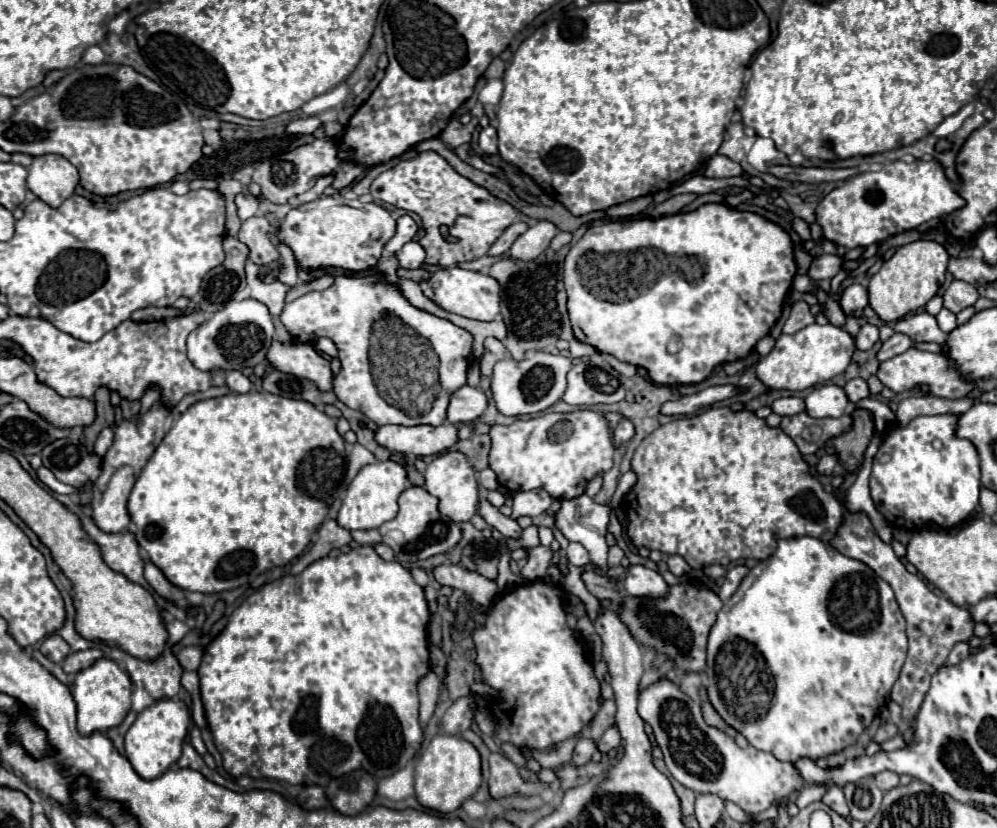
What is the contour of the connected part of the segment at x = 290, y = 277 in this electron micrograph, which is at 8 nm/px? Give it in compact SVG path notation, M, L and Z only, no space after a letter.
M279 245L281 253L281 267L279 267L279 281L285 283L287 287L297 287L299 277L297 277L297 265L293 259L293 251L287 245Z

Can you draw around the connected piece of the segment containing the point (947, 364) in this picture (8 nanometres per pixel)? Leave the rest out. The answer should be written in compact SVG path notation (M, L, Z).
M915 347L907 349L905 353L901 355L895 355L887 361L883 361L879 365L879 371L877 371L877 377L879 381L893 389L895 393L903 393L903 391L909 391L913 385L921 385L921 383L927 383L931 387L931 393L937 395L937 397L945 397L945 399L961 399L967 395L967 391L973 387L973 381L969 379L961 379L959 373L957 373L957 367L953 361L949 361L943 353L931 353L931 351L919 351Z

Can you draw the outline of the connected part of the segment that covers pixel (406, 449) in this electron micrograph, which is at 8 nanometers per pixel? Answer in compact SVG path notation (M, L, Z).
M443 423L439 427L383 425L377 429L375 439L389 451L411 457L431 457L449 451L459 441L459 427L453 423Z

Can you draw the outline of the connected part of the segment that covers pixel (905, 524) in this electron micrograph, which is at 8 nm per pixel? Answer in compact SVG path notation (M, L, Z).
M955 415L915 417L907 427L887 431L873 459L871 499L875 509L899 529L919 529L927 523L953 527L979 505L979 457L971 441L955 437Z

